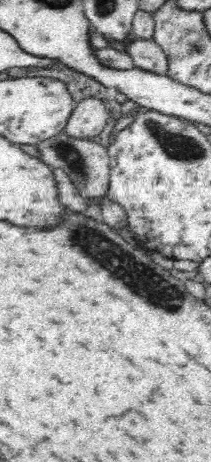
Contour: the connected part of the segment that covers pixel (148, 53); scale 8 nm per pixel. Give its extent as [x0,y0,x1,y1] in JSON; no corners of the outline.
[123,40,170,76]

